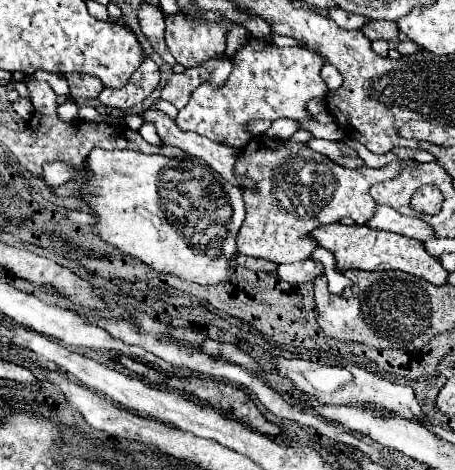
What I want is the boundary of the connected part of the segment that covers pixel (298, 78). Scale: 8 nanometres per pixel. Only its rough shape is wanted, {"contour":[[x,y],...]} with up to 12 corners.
{"contour":[[249,38],[219,90],[201,84],[181,130],[241,150],[247,120],[293,118],[341,140],[305,104],[329,90],[323,58]]}

